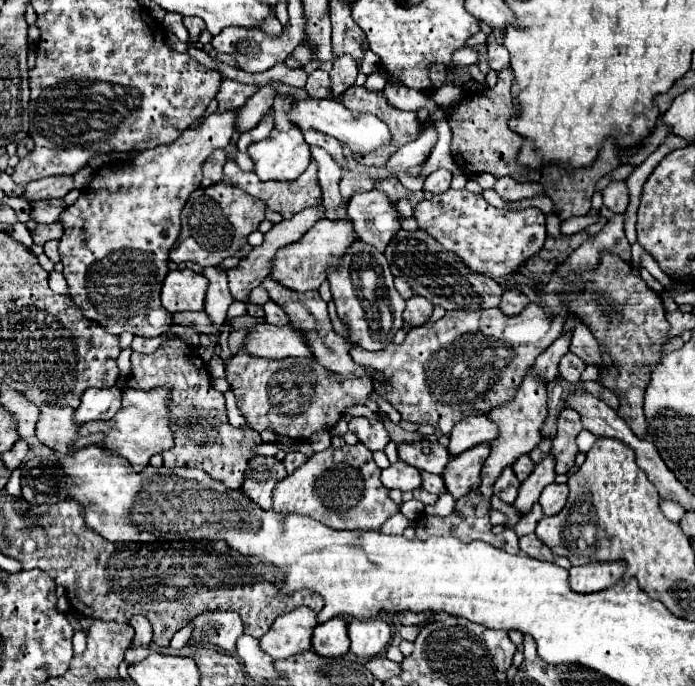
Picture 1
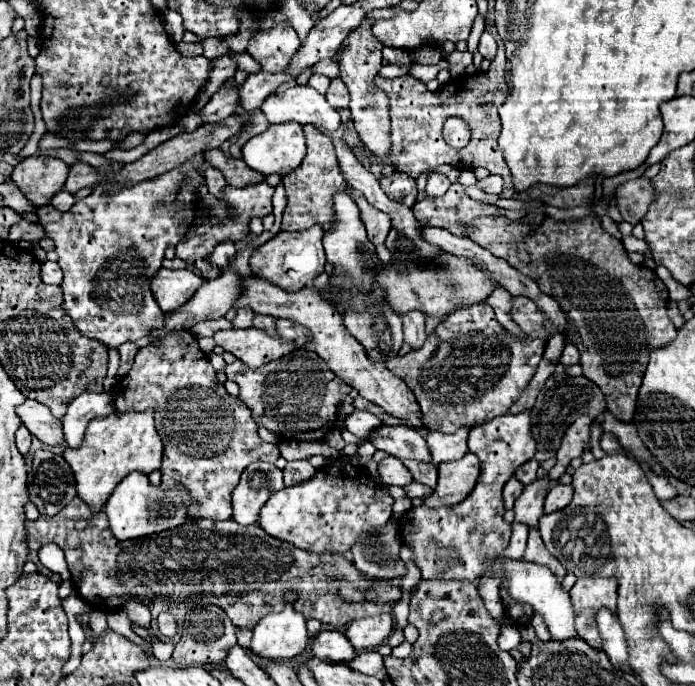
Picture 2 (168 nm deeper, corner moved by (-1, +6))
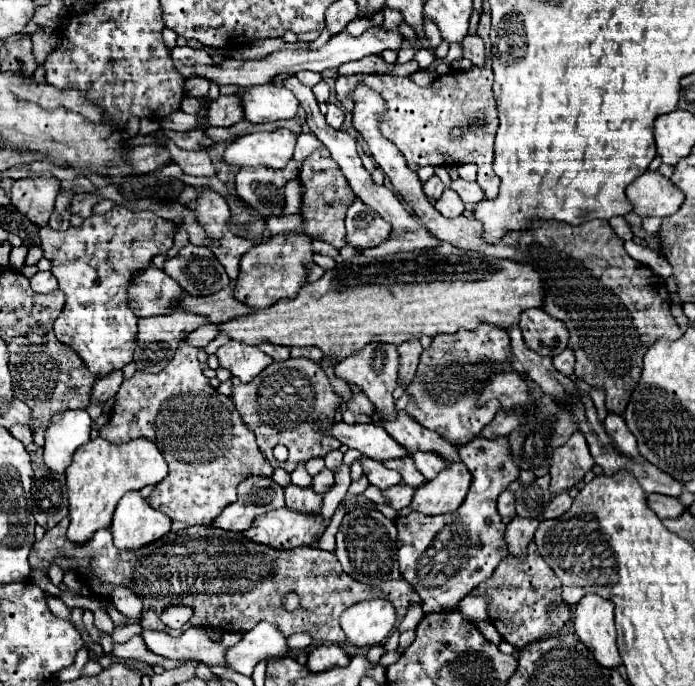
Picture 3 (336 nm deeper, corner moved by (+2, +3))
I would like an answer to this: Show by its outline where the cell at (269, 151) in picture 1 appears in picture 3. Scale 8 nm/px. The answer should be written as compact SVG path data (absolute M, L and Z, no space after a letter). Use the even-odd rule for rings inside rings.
M275 128L271 132L251 132L235 138L223 154L229 166L269 166L285 168L293 158L297 136L287 128Z

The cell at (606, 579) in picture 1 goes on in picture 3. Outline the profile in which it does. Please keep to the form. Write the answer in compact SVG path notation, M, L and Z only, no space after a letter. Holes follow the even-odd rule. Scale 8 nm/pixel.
M585 596L573 610L575 634L605 668L617 668L621 656L615 642L613 604L601 596Z

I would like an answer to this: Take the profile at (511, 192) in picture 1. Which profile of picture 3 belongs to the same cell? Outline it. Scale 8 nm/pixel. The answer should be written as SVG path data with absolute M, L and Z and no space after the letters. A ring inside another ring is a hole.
M457 178L457 180L453 180L453 182L449 184L449 188L455 190L455 192L461 196L463 202L475 204L475 202L479 202L479 200L485 198L485 194L483 194L483 190L481 190L481 186L479 186L477 182L467 182L467 180Z

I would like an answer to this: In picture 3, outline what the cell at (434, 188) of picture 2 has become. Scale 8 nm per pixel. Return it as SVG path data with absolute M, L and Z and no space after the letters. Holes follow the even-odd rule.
M431 176L431 178L423 184L423 190L425 190L427 198L429 198L431 202L435 202L435 200L439 200L439 198L441 198L441 194L443 194L445 186L443 186L443 182L441 182L437 176Z

